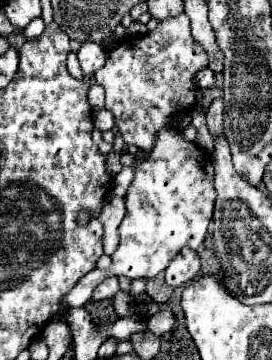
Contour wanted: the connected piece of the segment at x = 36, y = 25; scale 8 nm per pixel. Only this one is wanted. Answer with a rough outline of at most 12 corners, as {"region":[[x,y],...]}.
{"region":[[33,19],[25,29],[23,37],[35,39],[43,33],[43,19]]}

